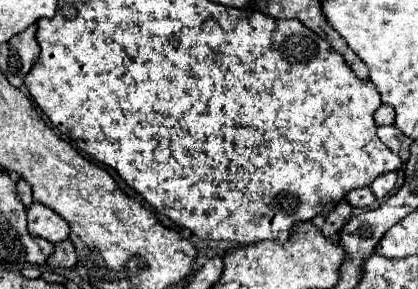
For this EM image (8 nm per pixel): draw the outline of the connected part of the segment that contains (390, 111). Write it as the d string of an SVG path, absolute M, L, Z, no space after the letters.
M382 104L376 112L374 112L374 120L378 126L386 126L386 124L394 124L394 108L388 104Z

